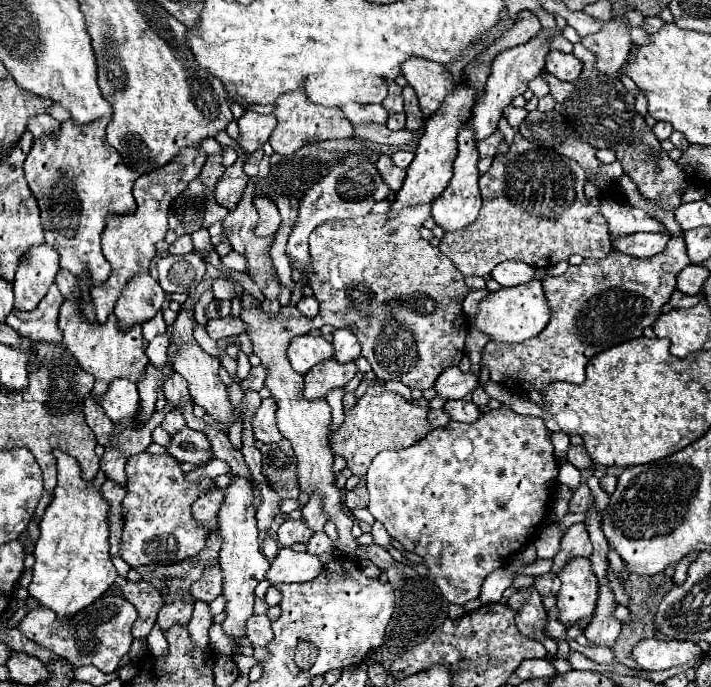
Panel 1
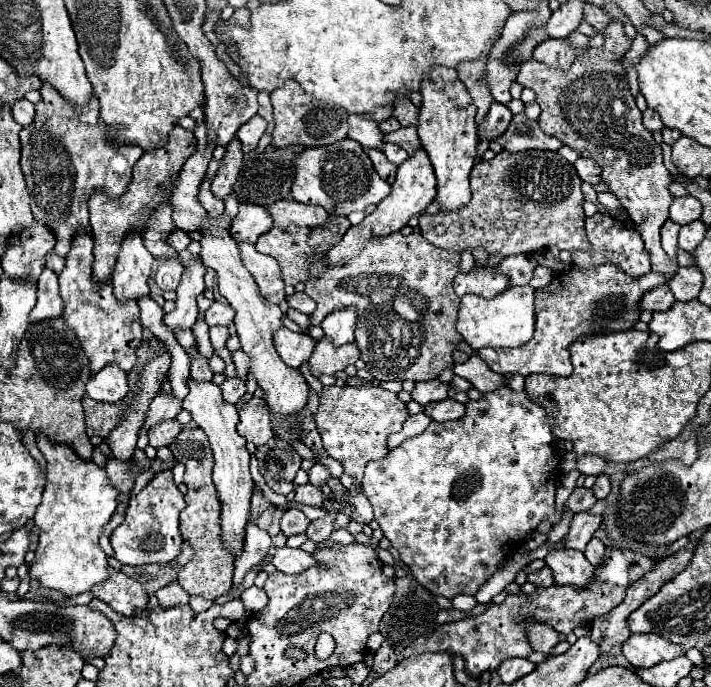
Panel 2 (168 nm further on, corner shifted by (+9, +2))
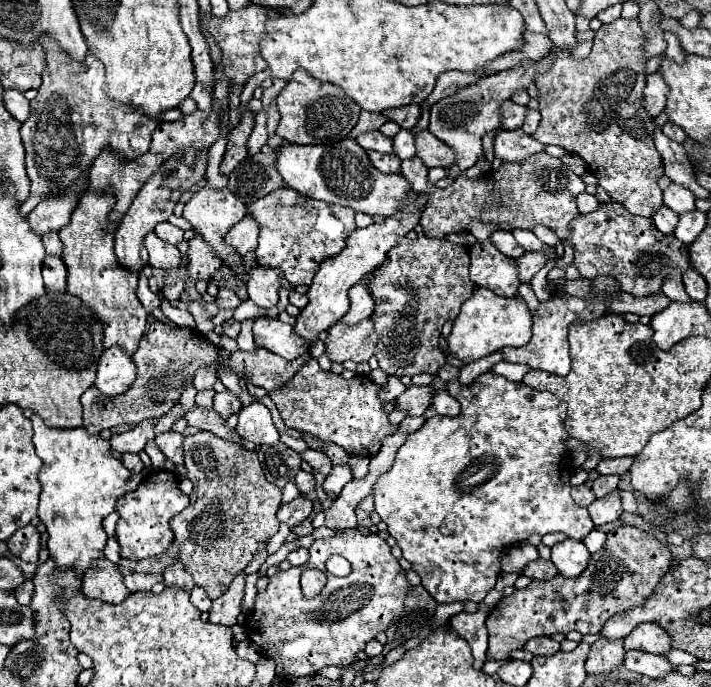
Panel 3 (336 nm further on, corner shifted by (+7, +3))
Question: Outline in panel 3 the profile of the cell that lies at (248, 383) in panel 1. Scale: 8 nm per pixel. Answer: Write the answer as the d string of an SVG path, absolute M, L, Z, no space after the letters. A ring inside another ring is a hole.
M231 391L215 393L215 397L213 397L213 409L217 411L219 417L227 419L229 415L233 415L233 413L237 413L241 409L241 401Z

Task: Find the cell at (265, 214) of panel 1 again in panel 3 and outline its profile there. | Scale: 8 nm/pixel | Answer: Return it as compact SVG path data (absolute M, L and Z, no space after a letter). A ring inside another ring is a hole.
M243 217L225 235L225 241L235 249L235 253L241 253L241 257L245 257L247 253L257 249L257 235L259 235L259 225L255 225L253 217Z

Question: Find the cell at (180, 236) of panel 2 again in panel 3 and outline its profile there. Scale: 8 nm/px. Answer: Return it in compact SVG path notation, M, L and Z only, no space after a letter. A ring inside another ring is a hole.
M159 223L155 227L155 233L157 233L159 239L163 239L167 243L173 243L173 245L177 245L177 243L183 241L183 231L179 227L171 225L171 223Z

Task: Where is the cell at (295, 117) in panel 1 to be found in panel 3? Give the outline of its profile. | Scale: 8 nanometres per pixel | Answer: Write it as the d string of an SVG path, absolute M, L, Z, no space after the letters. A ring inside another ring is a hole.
M297 69L291 75L285 89L277 95L277 107L281 113L277 135L297 145L327 145L345 139L355 127L361 111L361 107L347 97L343 89L311 77L305 69Z

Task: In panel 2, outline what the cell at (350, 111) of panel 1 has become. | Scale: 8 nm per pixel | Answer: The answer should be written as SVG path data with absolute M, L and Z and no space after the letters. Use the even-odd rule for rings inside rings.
M349 114L349 138L357 140L363 148L381 148L383 146L383 134L377 128L377 122L361 116L361 114Z

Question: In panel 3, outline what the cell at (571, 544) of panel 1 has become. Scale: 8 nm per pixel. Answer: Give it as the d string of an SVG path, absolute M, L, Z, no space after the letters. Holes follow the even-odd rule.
M619 489L611 491L607 497L603 499L595 499L591 505L589 505L589 515L593 519L593 523L597 527L605 525L605 523L613 523L621 517L623 513L623 507L621 507L621 497L619 497Z

